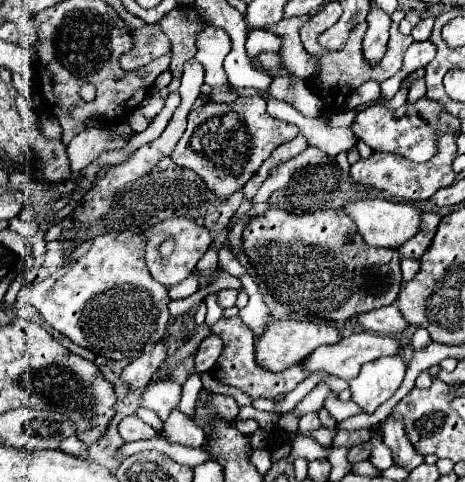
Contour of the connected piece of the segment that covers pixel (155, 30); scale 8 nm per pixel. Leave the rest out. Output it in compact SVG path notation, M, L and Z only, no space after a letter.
M148 24L148 26L140 26L140 28L126 26L126 28L134 40L134 48L120 56L122 70L134 72L134 70L146 66L148 62L156 60L158 56L164 56L170 52L170 40L158 24Z

